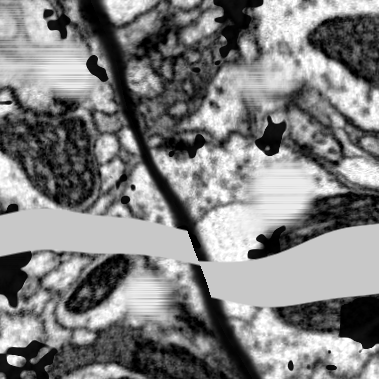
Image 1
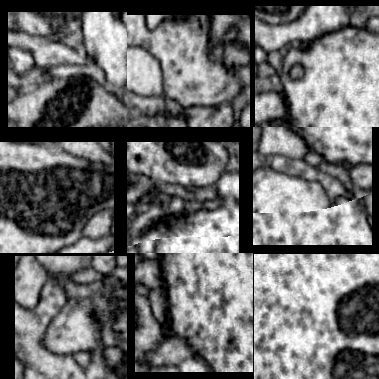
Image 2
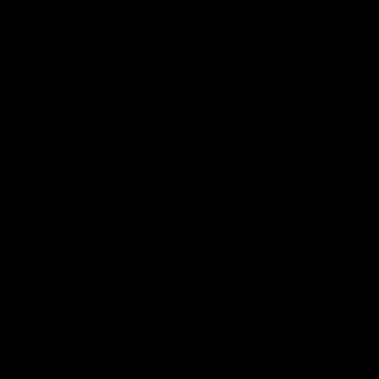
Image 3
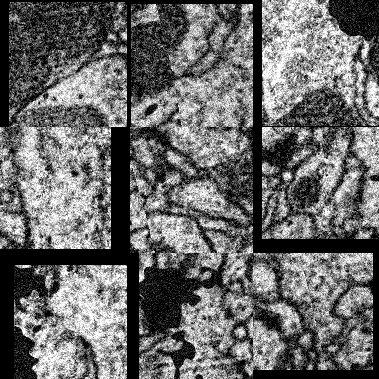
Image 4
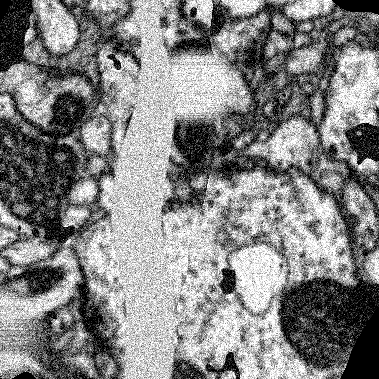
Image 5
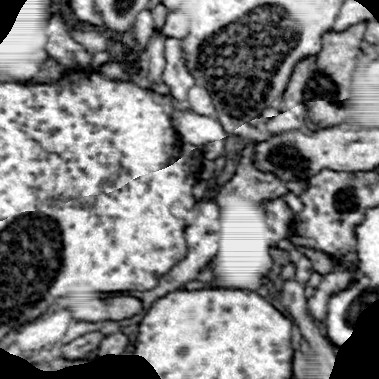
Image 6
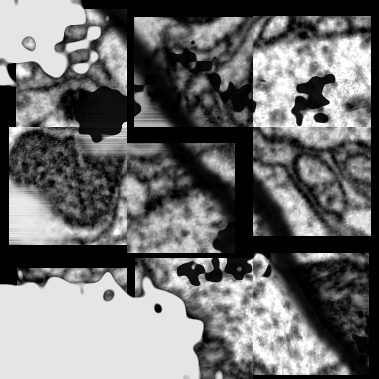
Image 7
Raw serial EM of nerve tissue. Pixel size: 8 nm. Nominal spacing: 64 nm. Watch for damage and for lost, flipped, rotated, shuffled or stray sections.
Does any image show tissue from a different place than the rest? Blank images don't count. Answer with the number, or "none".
4

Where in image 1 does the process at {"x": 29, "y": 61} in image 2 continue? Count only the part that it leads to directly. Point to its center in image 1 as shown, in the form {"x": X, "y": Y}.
{"x": 5, "y": 29}

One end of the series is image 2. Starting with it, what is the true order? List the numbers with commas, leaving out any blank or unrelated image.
2, 6, 7, 5, 1

